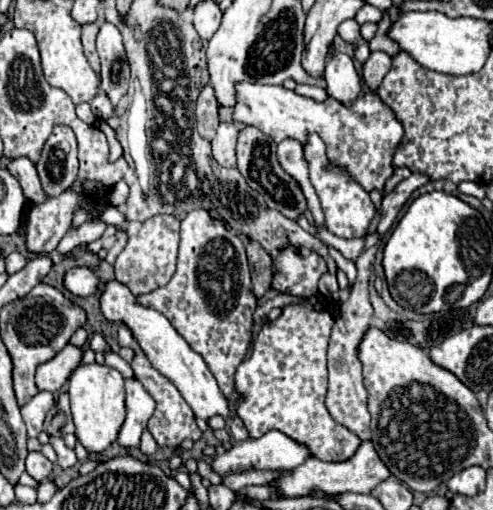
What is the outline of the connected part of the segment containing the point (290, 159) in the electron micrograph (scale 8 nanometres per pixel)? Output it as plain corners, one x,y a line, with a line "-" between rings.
284,138
284,142
278,144
278,162
302,186
304,196
308,200
308,210
312,212
316,226
324,226
324,214
322,214
318,196
316,196
316,192
308,180
308,164
304,160
300,142
296,142
294,138

